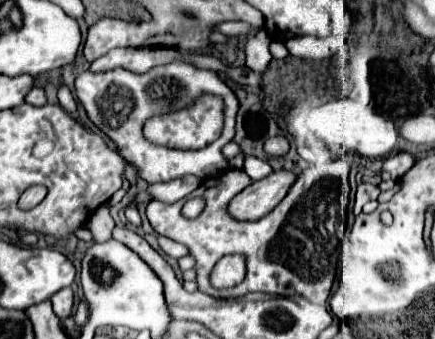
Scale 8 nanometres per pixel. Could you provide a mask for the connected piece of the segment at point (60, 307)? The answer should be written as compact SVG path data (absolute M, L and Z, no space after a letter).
M71 287L61 289L59 293L55 293L55 297L51 297L51 303L53 303L55 315L59 319L67 319L71 315L71 309L73 309L73 291L71 291Z

